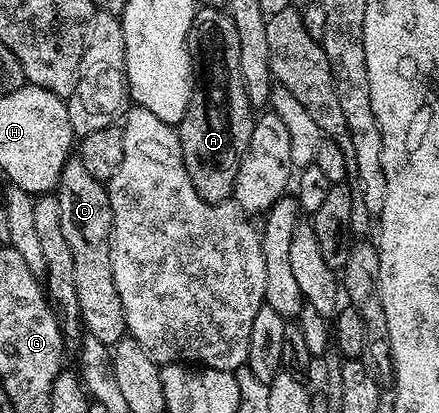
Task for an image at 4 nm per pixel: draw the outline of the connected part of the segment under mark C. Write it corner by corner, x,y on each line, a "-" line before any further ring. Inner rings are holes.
71,156
62,169
56,197
60,204
60,228
64,228
68,248
72,248
72,264
76,267
76,300
85,333
96,336
100,344
113,348
121,338
127,337
128,331
124,304
120,304
120,292
116,292
116,280
112,280
110,237
114,225
112,224
110,191
103,183
96,180
96,176
88,173
88,168
84,168
84,164
77,156

